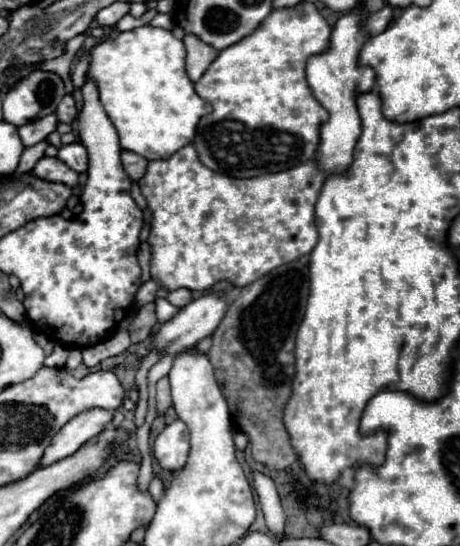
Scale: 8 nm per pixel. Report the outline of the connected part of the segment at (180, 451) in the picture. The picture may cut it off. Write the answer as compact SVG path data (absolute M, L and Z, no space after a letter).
M173 420L153 442L153 454L167 470L177 470L185 464L189 454L189 432L181 420Z

